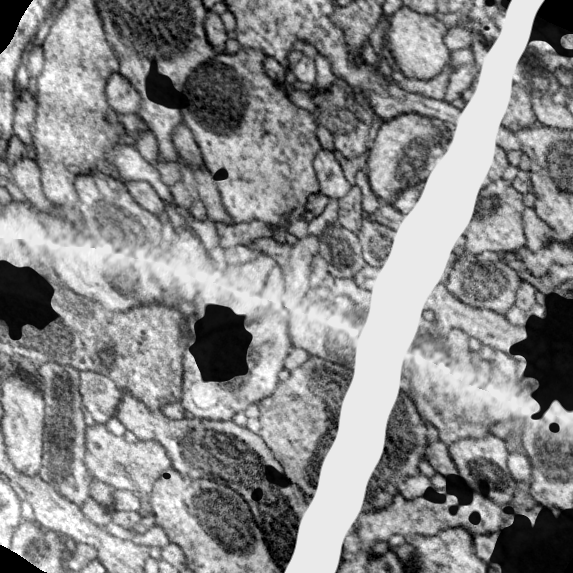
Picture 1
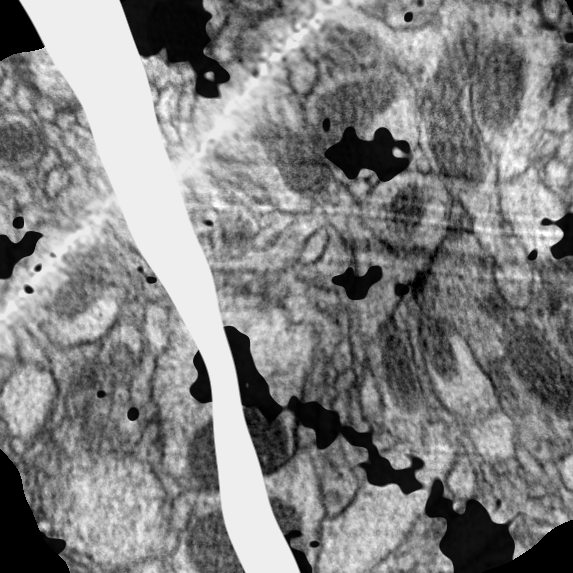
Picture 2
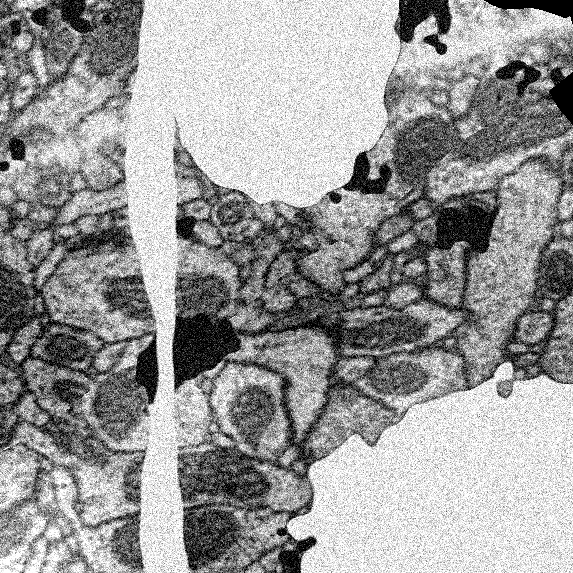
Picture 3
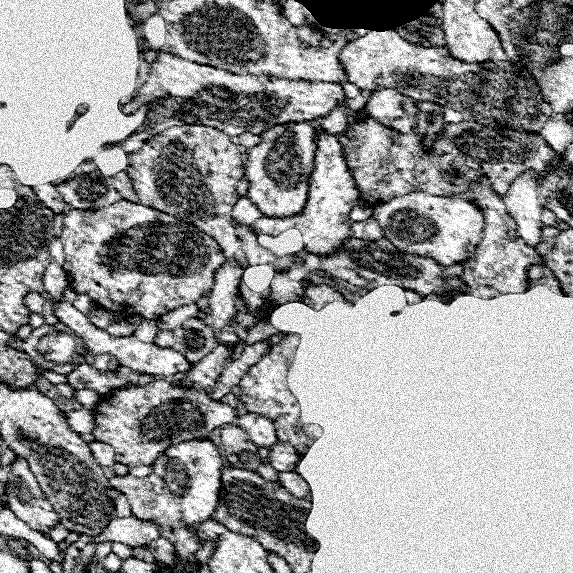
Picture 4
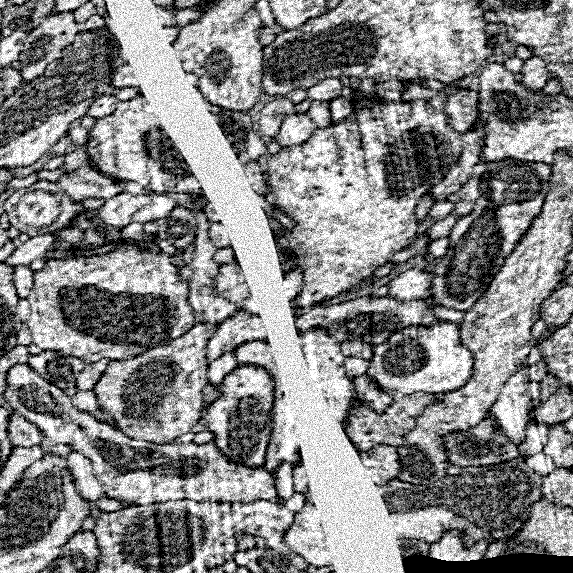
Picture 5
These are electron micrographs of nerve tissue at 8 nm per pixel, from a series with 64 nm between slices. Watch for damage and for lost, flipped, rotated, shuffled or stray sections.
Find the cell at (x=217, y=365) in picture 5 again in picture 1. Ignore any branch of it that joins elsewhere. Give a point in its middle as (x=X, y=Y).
(x=298, y=358)

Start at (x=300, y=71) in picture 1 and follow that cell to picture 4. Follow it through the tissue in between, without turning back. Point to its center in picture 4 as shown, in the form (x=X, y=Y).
(x=298, y=487)

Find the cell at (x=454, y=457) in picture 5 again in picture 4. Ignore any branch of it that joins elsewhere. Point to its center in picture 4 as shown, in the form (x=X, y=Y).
(x=384, y=161)

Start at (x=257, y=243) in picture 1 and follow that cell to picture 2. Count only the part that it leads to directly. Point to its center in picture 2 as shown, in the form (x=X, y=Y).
(x=283, y=253)

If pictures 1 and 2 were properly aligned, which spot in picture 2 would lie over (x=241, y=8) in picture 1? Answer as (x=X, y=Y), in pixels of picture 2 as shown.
(x=146, y=519)

